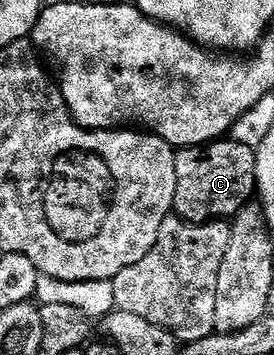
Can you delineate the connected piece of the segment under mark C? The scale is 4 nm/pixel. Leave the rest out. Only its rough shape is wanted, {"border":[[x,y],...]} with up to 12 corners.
{"border":[[254,146],[176,150],[173,213],[232,219],[256,194]]}

